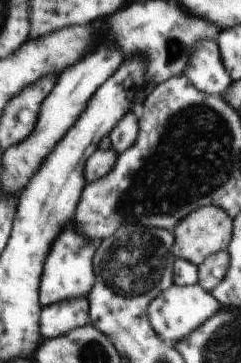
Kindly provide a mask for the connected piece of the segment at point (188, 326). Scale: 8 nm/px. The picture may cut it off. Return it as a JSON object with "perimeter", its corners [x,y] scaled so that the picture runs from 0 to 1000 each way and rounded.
{"perimeter":[[[718,780],[701,796],[685,796],[668,813],[627,829],[610,873],[618,873],[627,901],[635,901],[643,917],[685,945],[726,950],[734,939],[776,934],[776,923],[793,912],[834,901],[892,862],[909,862],[917,846],[925,843],[884,818],[884,810],[851,802],[834,785],[743,788]]]}

